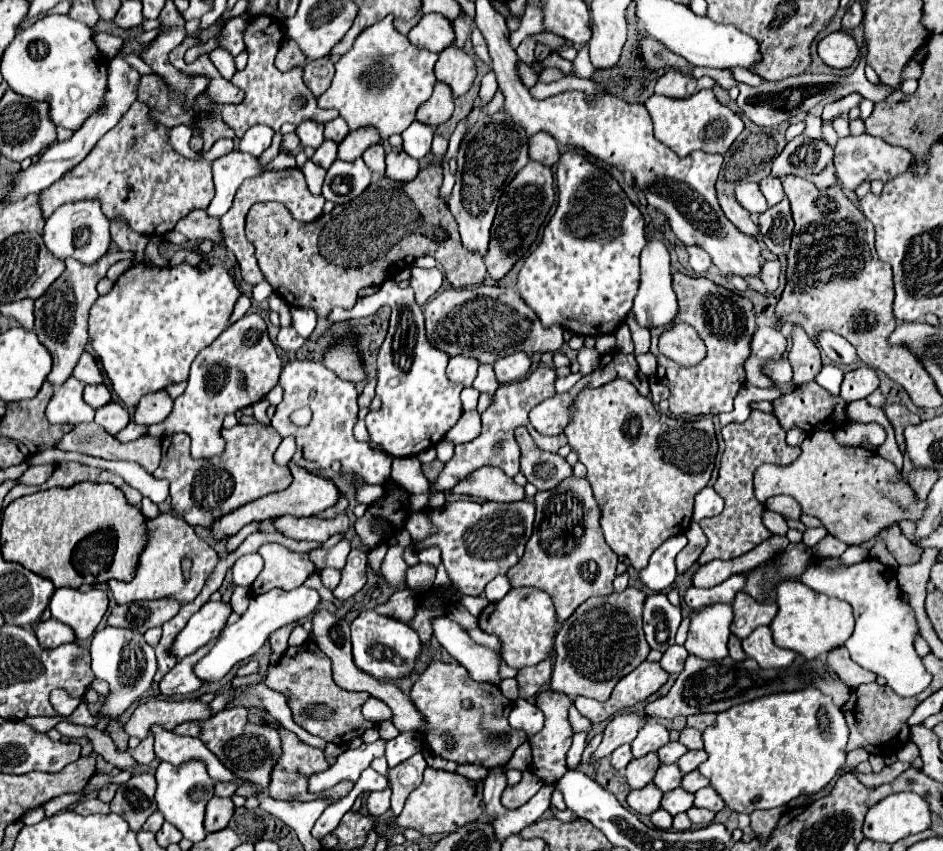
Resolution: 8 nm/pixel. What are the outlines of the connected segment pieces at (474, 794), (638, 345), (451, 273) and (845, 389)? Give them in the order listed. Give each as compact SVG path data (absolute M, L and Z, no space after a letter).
M426 768L426 784L420 784L407 798L404 808L394 821L400 828L414 828L420 834L450 834L462 824L482 816L482 782L472 782L458 772Z
M628 314L626 318L626 324L630 326L630 332L632 332L632 340L634 340L634 356L640 356L640 354L646 354L648 348L650 348L650 330L638 326L632 318L632 314Z
M432 164L418 172L418 176L412 182L392 182L386 178L374 180L362 196L336 206L334 212L322 214L314 222L298 222L290 216L288 208L278 202L258 202L250 208L246 216L246 238L256 248L256 260L260 264L262 274L278 292L288 306L298 308L312 308L318 314L318 326L310 334L310 340L318 340L324 336L334 322L328 318L330 312L340 306L350 310L356 304L356 292L364 286L380 286L384 280L394 278L398 272L408 268L416 258L424 254L432 254L438 264L444 268L446 278L454 288L482 284L486 278L486 266L480 256L474 256L474 252L466 252L462 248L456 220L452 218L448 206L438 196L438 188L442 184L442 166Z
M860 366L860 368L852 370L852 372L846 372L844 382L840 386L840 396L846 402L862 400L868 394L872 394L876 388L878 388L876 372L872 368L868 368L868 366Z

